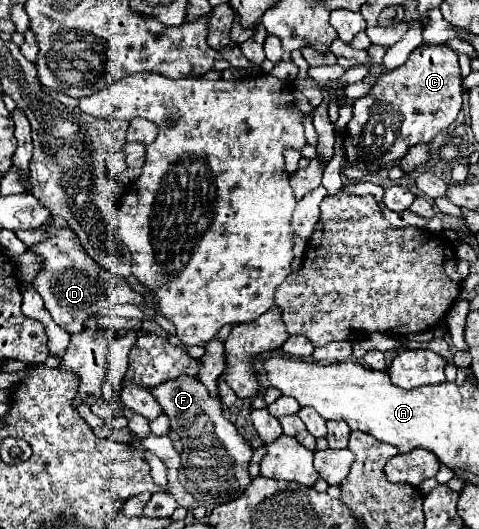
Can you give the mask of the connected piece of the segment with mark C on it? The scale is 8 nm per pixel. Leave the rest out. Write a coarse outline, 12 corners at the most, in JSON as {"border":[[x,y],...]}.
{"border":[[418,47],[354,101],[348,133],[392,165],[456,119],[456,51]]}

